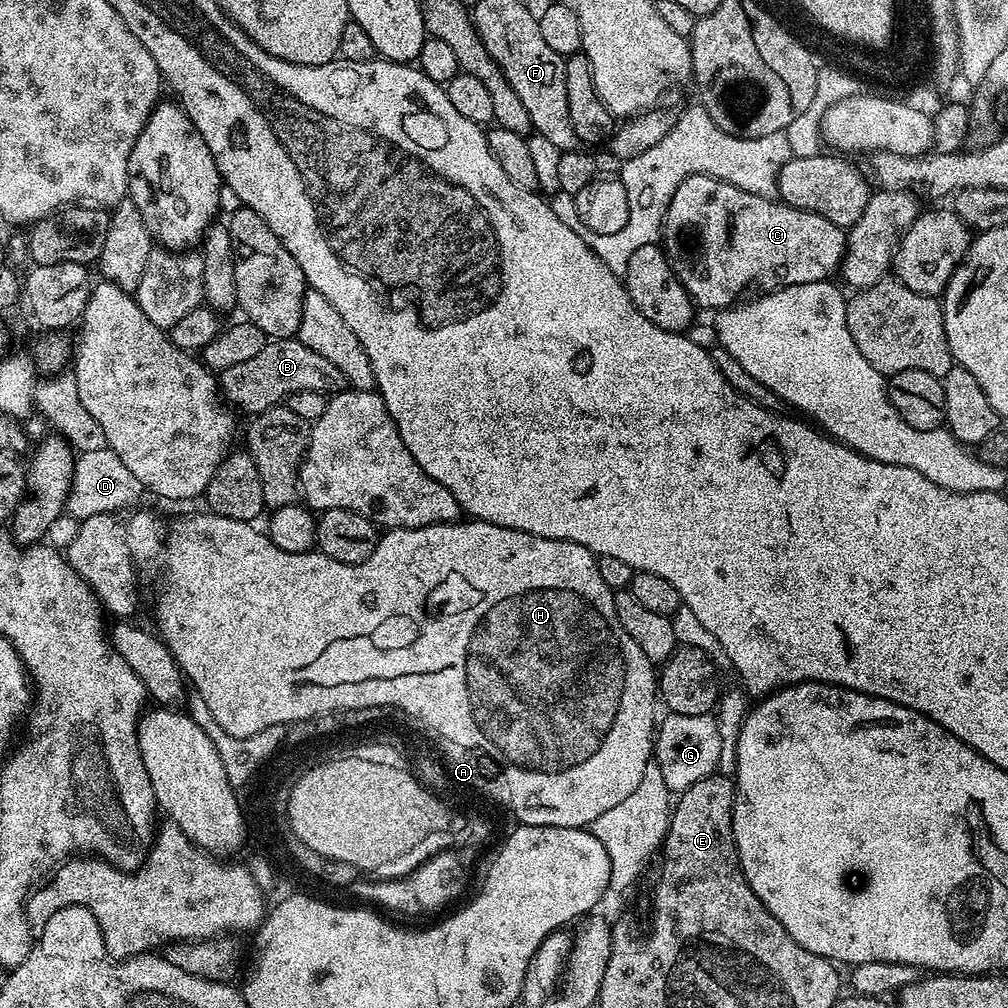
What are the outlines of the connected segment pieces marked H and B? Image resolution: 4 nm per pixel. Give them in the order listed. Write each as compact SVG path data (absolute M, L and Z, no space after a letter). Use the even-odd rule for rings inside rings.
M201 510L201 512L194 513L193 516L184 516L181 520L174 521L172 528L170 524L166 532L166 551L163 553L163 556L165 555L164 589L161 590L160 597L156 600L155 631L170 650L172 657L176 659L176 664L183 672L185 681L191 687L192 684L196 687L193 688L195 695L200 696L202 702L206 702L206 710L210 710L210 714L214 714L214 722L218 722L218 726L222 726L222 730L226 730L226 734L234 734L234 738L246 738L250 734L258 734L270 726L278 726L279 724L291 726L295 720L303 722L306 719L316 717L319 711L325 709L338 711L340 708L358 708L365 706L365 704L396 706L399 709L406 710L413 721L420 718L428 720L429 726L440 728L440 732L444 732L444 736L452 736L452 740L460 740L460 744L484 744L483 749L487 749L488 752L496 752L496 756L504 757L504 764L508 764L508 776L512 776L512 788L516 788L516 792L512 792L512 796L516 796L516 810L512 816L521 825L588 828L594 822L594 818L598 818L598 814L606 814L606 810L618 806L618 802L623 802L638 787L638 781L642 779L646 766L654 756L654 729L658 724L658 715L656 716L656 704L658 708L658 672L652 661L646 658L642 646L638 646L638 642L634 642L634 638L630 638L630 634L626 634L626 630L618 618L618 610L614 610L614 589L602 580L602 574L599 573L597 564L598 557L589 548L578 542L538 538L534 534L526 534L522 530L510 530L509 528L468 518L463 522L431 524L421 528L393 528L385 531L377 539L374 554L370 554L370 558L366 558L360 564L343 564L342 562L334 562L334 558L330 558L318 550L303 552L302 554L290 554L286 550L278 550L278 546L274 546L274 542L270 542L267 531L260 529L259 532L256 527L255 523L247 520L226 518L216 512L207 510ZM471 648L472 692L468 689L468 651Z
M295 338L269 339L257 356L218 373L218 391L221 397L233 409L241 408L247 414L265 412L268 408L283 405L289 396L302 390L335 394L348 387L348 379L342 374L342 370L338 370L338 366L334 366L334 362L322 358L322 354L310 350L310 346Z

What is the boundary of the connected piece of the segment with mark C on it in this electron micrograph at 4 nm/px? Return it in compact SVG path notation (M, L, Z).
M703 175L686 178L682 182L682 186L678 186L678 190L672 199L672 204L668 207L668 214L664 217L662 247L664 253L668 256L668 260L672 264L673 270L676 271L676 276L688 292L688 296L692 300L693 305L700 307L701 304L704 308L719 310L721 308L730 308L733 304L743 301L745 298L755 298L766 292L776 292L779 288L785 288L786 286L828 280L829 277L831 277L831 272L834 271L835 268L837 271L844 263L846 232L845 229L838 227L834 222L822 218L817 212L803 212L794 206L781 202L779 199L750 194L730 182L719 180L713 176Z

